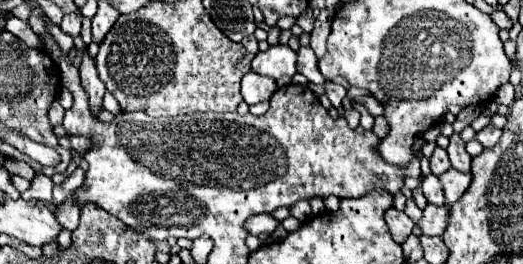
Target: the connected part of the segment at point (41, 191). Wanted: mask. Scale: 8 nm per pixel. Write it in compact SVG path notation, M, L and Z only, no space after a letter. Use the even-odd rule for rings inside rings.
M36 175L32 179L32 187L28 191L22 193L22 199L29 200L40 200L44 203L54 203L54 197L52 197L52 179L46 177L46 175Z

